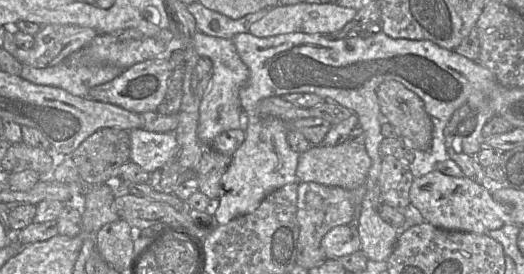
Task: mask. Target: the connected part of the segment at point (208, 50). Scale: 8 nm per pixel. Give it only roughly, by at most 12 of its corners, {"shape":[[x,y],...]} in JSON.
{"shape":[[197,31],[194,48],[213,64],[201,100],[199,141],[246,130],[239,92],[249,78],[231,39]]}

